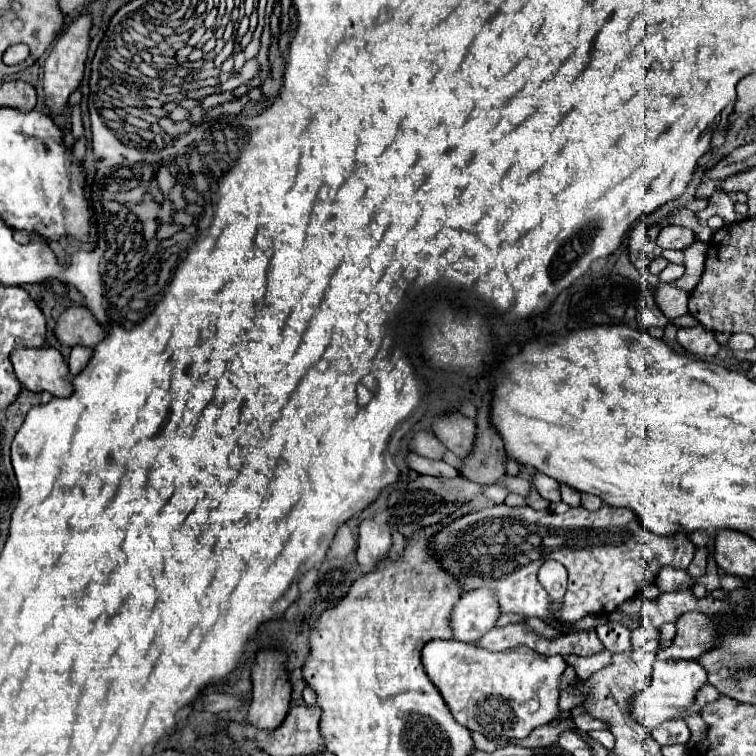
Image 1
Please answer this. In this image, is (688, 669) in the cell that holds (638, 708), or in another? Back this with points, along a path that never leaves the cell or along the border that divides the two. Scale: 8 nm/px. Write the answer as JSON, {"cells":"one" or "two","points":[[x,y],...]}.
{"cells":"one","points":[[637,705],[663,689]]}

